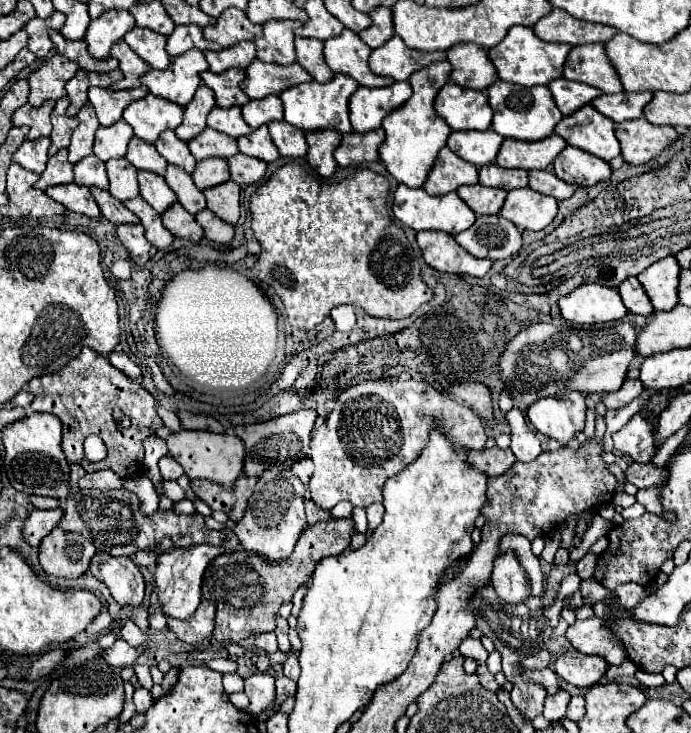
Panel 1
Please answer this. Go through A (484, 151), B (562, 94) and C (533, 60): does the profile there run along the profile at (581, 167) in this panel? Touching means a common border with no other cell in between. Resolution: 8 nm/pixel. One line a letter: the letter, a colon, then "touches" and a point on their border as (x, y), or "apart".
A: apart
B: apart
C: apart

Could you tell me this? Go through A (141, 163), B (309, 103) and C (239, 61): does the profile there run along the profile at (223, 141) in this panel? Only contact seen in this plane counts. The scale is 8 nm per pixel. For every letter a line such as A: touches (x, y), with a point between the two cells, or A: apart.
A: apart
B: apart
C: apart

